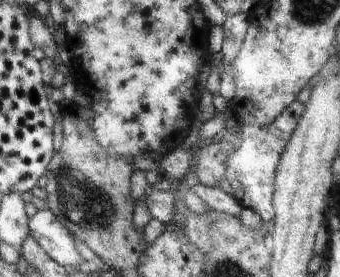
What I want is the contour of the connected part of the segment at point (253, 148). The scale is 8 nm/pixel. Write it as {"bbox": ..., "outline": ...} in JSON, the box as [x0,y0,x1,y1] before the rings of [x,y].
{"bbox":[225,101,305,222],"outline":[[[295,101],[274,121],[268,129],[253,125],[240,125],[240,143],[235,152],[228,151],[225,178],[229,182],[231,196],[244,208],[251,208],[267,222],[273,220],[272,196],[280,156],[295,132],[300,116],[305,112],[304,104]]]}

